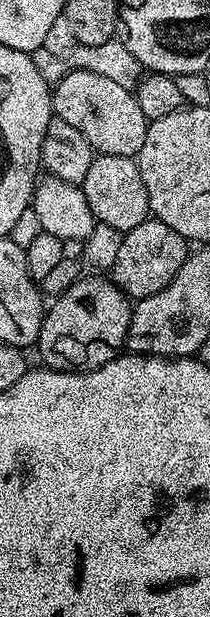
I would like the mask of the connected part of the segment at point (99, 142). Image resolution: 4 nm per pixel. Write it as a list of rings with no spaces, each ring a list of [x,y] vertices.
[[[70,68],[52,86],[53,111],[63,123],[71,123],[91,143],[98,154],[123,155],[136,158],[143,147],[149,122],[139,108],[136,92],[127,86],[120,86],[106,76],[95,75],[92,71]]]

